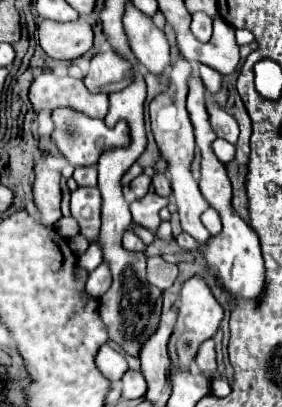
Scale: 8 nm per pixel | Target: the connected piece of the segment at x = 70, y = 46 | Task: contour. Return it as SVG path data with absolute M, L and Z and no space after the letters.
M78 19L74 23L40 21L38 43L52 59L76 59L92 47L92 27Z

